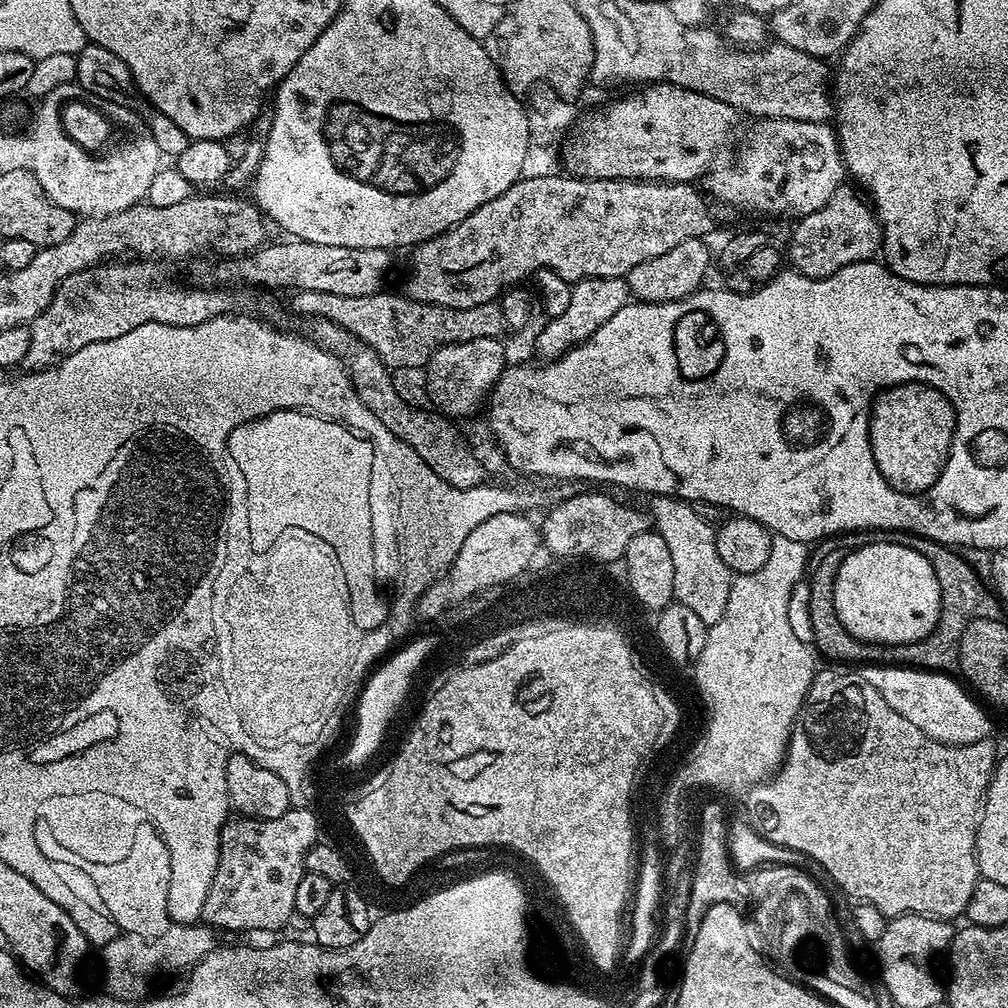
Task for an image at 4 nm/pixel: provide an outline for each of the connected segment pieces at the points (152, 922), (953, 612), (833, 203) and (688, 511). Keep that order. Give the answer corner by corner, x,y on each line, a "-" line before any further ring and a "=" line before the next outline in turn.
155,824
144,826
144,832
136,832
136,840
130,840
130,844
136,844
136,852
124,854
146,854
146,858
118,858
108,862
92,858
90,874
90,856
84,854
84,848
78,848
66,864
72,864
72,872
80,872
80,890
74,893
77,898
111,918
120,932
153,937
174,922
168,915
172,859
=
914,536
911,539
910,550
918,550
926,558
926,562
936,565
936,577
944,580
944,592
940,595
940,621
936,629
926,638
918,642
903,645
895,649
895,663
902,668
916,668
928,672
947,673
960,658
960,639
966,626
972,620
988,618
997,619
1001,615
1001,601
997,600
987,583
959,556
955,547
940,544
925,536
=
848,182
834,190
830,202
826,202
822,210
814,210
814,214
799,217
793,224
796,225
793,226
792,237
788,240
786,260
806,278
826,278
842,270
842,266
873,259
882,248
879,218
876,217
871,203
=
652,496
649,501
647,511
654,517
655,531
666,538
670,562
674,562
675,603
694,610
694,614
698,614
704,624
711,626
726,611
726,602
730,598
730,586
734,579
734,573
718,554
716,528
708,525
687,500
675,496

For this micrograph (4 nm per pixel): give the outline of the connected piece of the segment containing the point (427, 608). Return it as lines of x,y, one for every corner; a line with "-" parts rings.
519,512
494,514
494,518
486,518
482,526
474,526
474,530
466,536
466,542
462,542
462,550
458,550
460,560
457,561
456,568
453,568
448,580
444,580
428,592
420,616
425,613
436,615
445,604
451,604
453,600
467,596
468,592
475,591
475,588
495,584
526,567
524,560
528,561
528,556
537,555
532,551
532,544
542,544
542,541
541,536
532,536
533,528
528,528
528,524
524,524
528,516
524,515
521,520
516,520
518,515

